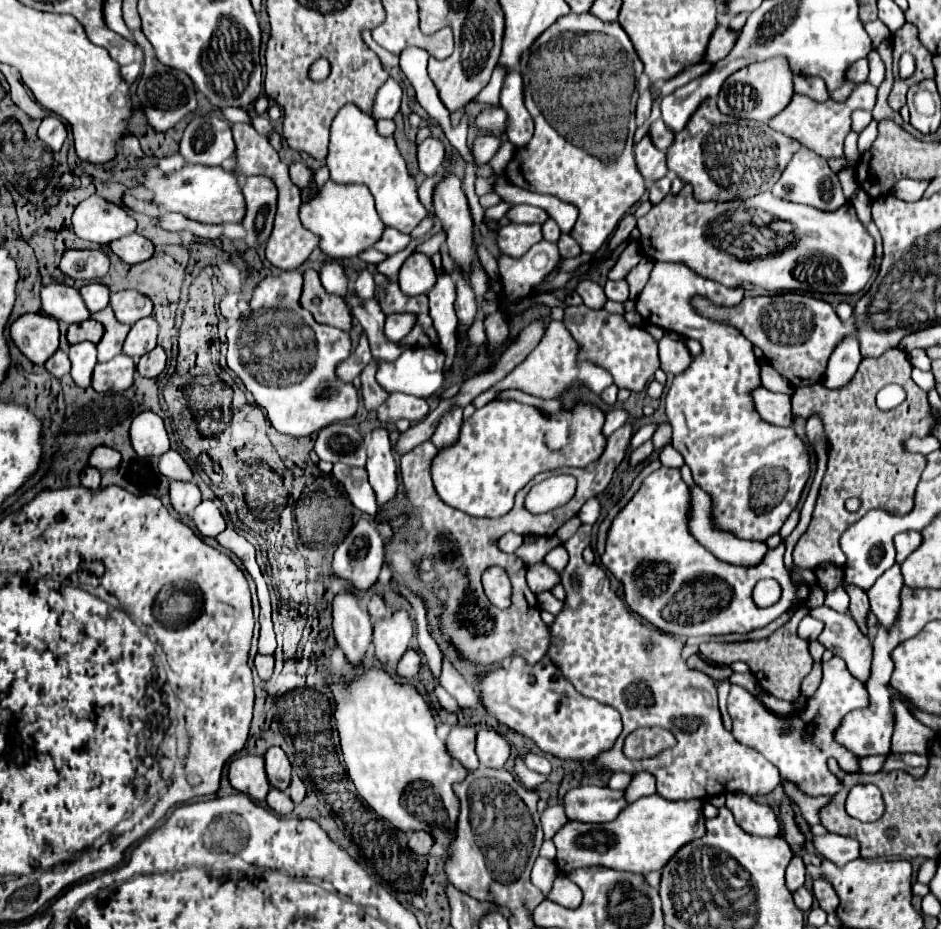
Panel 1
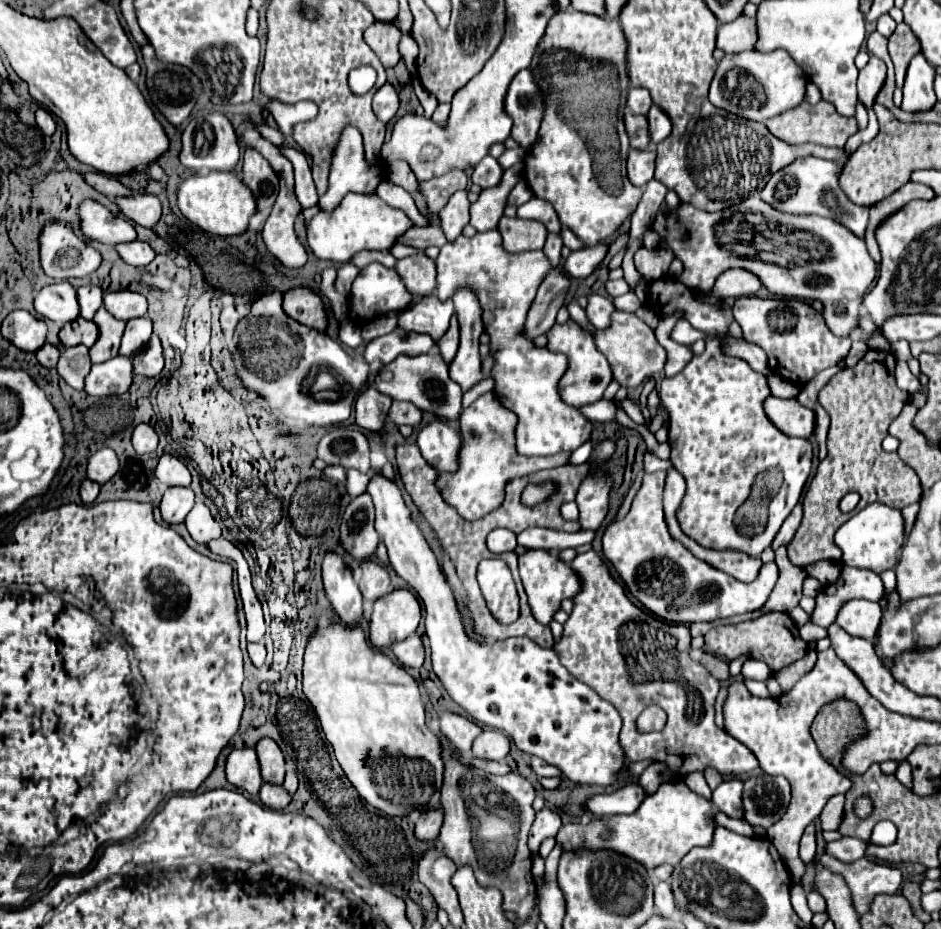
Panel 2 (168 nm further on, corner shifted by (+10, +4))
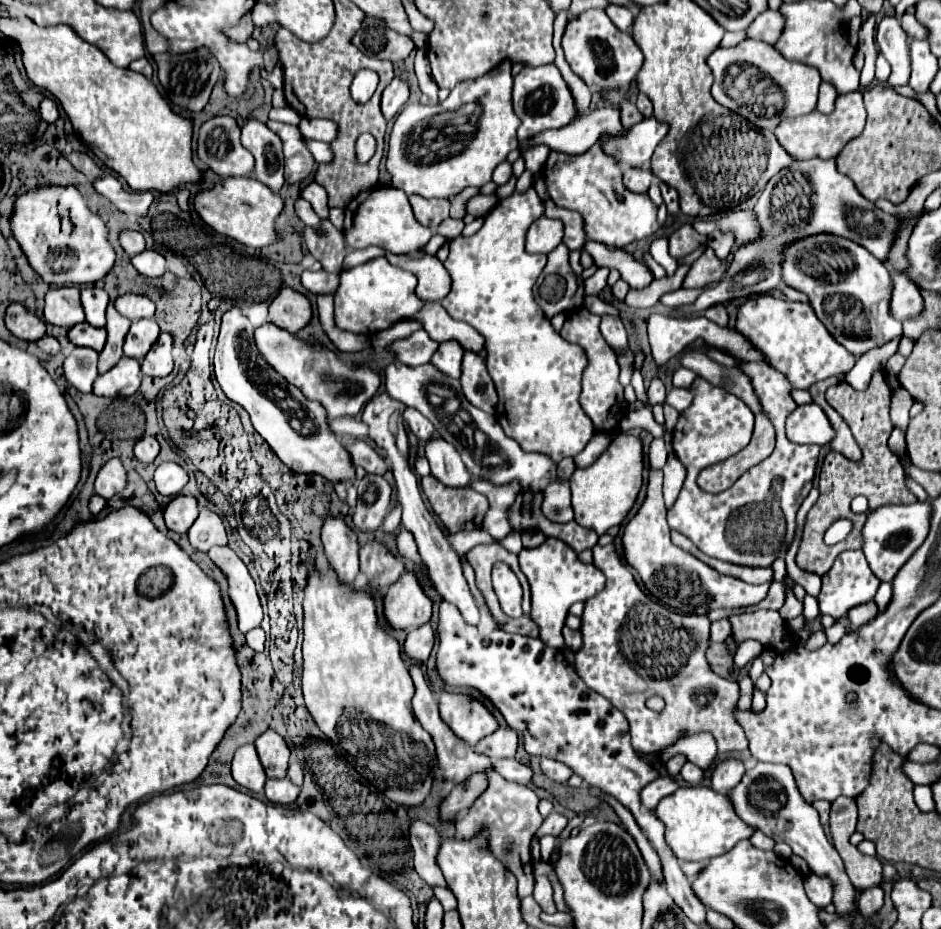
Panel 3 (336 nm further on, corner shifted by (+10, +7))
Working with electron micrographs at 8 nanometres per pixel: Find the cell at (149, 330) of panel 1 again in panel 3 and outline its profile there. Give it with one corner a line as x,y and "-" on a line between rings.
140,319
130,325
130,331
124,341
124,355
140,359
146,355
146,351
154,345
158,339
160,327
154,319

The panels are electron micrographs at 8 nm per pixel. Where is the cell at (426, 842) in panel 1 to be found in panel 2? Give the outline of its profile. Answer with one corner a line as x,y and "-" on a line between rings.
442,808
438,810
426,810
420,820
416,822
416,838
420,840
436,840
438,838
438,832
442,828
442,822
444,822
444,814
442,814

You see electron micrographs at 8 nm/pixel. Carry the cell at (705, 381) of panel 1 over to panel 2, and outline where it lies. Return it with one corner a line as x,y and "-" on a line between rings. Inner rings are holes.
670,276
654,280
650,292
650,304
658,314
668,316
682,310
692,326
708,334
704,354
694,356
674,378
664,378
658,392
662,406
670,412
670,462
686,478
686,494
678,506
678,524
686,536
704,548
740,550
758,558
772,544
782,522
802,496
812,470
812,444
782,434
766,418
762,408
762,400
770,396
766,376
754,372
744,360
722,354
718,334
726,334
732,322
732,312
726,304
722,308
704,304
696,292
-
772,468
778,472
778,478
774,480
774,490
768,492
768,506
746,510
746,532
742,534
734,526
736,512
752,496
758,474

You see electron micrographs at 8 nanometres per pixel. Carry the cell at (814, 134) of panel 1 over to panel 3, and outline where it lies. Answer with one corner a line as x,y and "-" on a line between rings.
854,91
850,95
836,97
836,107
830,115
824,115
818,109
814,109
810,115
802,115
794,119
782,117
782,121
774,129
774,135
794,159
814,159
814,157
830,159
838,155
850,139
858,137
864,131
864,123
866,123
866,109
862,103
862,95

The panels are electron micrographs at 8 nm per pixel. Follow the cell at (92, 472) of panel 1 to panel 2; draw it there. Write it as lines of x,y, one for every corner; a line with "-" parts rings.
84,480
82,482
82,488
80,488
80,496
82,496
82,502
84,504
92,504
96,500
100,492
100,486
96,482
90,482
90,480

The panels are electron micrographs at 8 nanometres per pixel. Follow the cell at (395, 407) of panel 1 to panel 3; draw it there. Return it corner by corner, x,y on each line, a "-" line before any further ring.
408,407
408,409
404,411
404,421
408,423
410,431
412,431
418,439
428,441
428,439
434,435
434,425
432,425
422,413
418,413
418,411
412,409
412,407

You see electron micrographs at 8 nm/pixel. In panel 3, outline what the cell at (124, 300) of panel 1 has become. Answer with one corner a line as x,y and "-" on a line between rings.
126,293
120,295
114,301
114,307
118,313
122,313
124,317
128,317
130,321
138,321
138,319
150,319
154,317
154,303
146,297
146,295
134,295
134,293

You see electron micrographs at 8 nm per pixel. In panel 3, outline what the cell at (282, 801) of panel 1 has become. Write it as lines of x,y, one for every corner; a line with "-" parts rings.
286,777
284,779
268,779
264,793
268,797
268,801
278,803
278,805
290,805
296,801
300,787
296,787
294,783
290,783

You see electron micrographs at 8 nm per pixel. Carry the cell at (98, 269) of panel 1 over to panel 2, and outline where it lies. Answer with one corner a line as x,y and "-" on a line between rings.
46,220
40,232
40,264
46,276
54,280
68,280
68,278
84,278
98,270
102,256
98,250
88,246
82,238
74,234
74,230
64,220

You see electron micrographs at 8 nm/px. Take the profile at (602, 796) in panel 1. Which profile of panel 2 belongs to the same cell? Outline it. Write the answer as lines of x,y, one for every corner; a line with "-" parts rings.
626,784
612,794
594,796
588,800
586,808
596,816
614,816
614,814
632,814
646,798
646,790
640,784

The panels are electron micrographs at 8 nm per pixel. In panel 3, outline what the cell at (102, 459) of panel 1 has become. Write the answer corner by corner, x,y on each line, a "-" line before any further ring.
110,459
106,461
94,481
96,493
102,495
104,499
110,499
114,493
118,493
126,485
126,471
122,467
120,459

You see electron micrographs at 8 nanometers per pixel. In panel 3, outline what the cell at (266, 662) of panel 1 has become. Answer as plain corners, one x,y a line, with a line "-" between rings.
256,627
254,631
248,631
246,633
246,643
254,651
264,651
264,631
262,631
262,627

